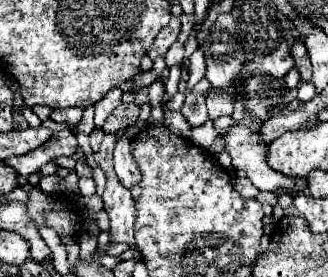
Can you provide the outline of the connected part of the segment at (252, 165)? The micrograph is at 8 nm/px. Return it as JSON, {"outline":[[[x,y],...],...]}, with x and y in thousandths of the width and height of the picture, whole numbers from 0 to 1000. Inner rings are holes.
{"outline":[[[713,448],[683,498],[683,542],[707,570],[707,599],[720,614],[744,614],[762,657],[793,686],[841,686],[896,671],[896,693],[933,679],[933,650],[902,650],[829,614],[811,585],[811,527],[793,505],[787,477],[768,477],[756,455]]]}

